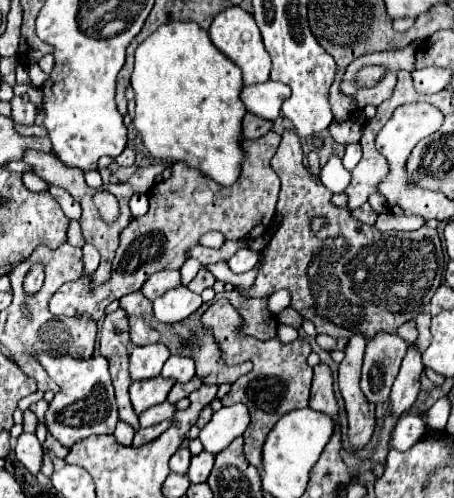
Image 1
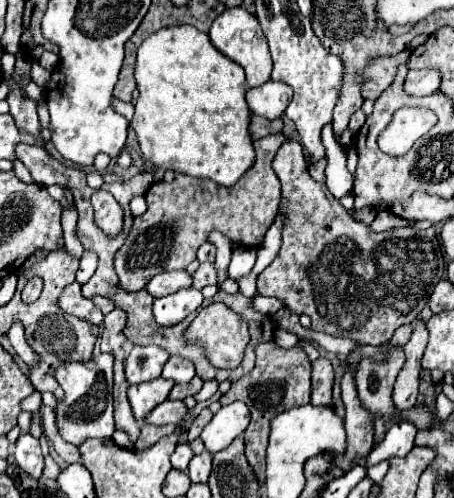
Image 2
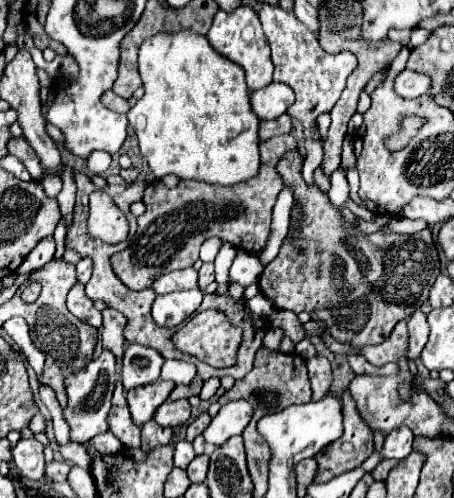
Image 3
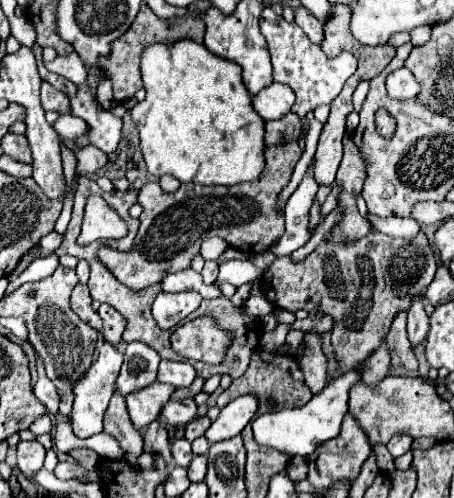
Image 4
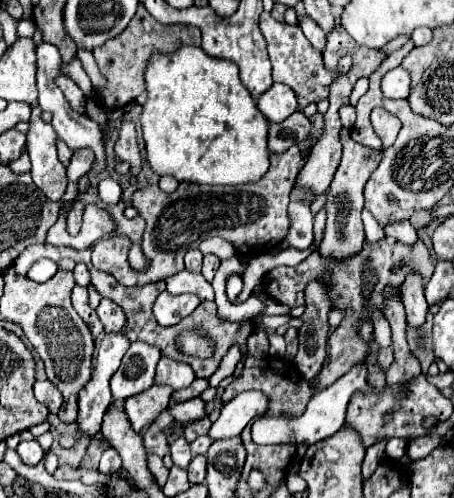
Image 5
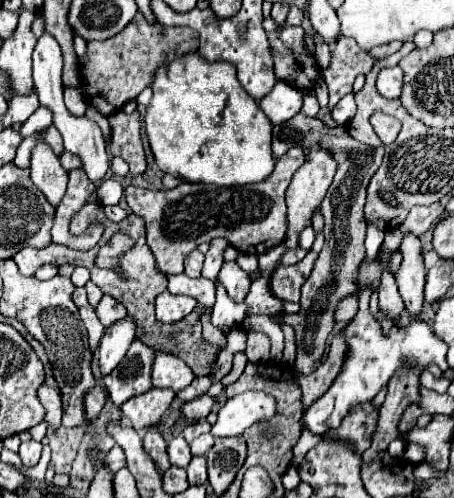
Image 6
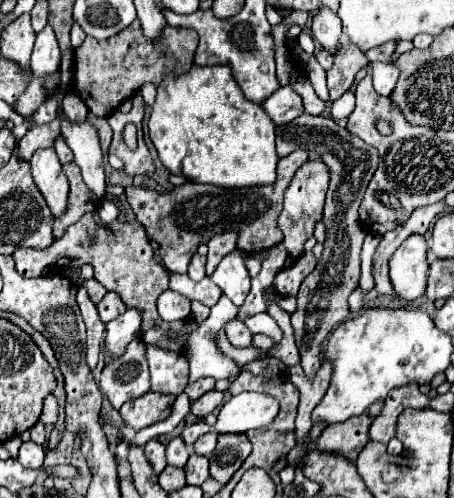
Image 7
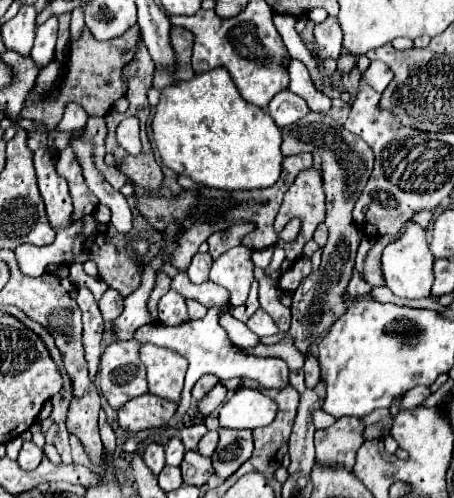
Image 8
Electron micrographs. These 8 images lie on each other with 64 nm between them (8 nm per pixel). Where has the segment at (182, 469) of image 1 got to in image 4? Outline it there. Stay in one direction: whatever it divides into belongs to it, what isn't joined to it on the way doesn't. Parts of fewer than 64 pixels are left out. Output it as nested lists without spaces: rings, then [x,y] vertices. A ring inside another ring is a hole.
[[[186,438],[182,440],[176,440],[172,444],[172,456],[174,456],[174,462],[182,468],[188,468],[188,464],[192,462],[192,450],[190,450],[190,442]]]

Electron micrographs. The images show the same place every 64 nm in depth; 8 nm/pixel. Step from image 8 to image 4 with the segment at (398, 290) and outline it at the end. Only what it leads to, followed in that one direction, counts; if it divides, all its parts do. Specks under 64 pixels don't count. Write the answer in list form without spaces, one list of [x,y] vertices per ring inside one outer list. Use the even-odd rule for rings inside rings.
[[[390,216],[390,218],[372,218],[372,224],[376,226],[378,232],[382,234],[388,234],[390,238],[406,238],[406,240],[412,240],[420,226],[414,218],[396,218],[396,216]],[[414,296],[408,308],[408,338],[412,344],[420,344],[428,334],[428,314],[424,312],[424,298]]]

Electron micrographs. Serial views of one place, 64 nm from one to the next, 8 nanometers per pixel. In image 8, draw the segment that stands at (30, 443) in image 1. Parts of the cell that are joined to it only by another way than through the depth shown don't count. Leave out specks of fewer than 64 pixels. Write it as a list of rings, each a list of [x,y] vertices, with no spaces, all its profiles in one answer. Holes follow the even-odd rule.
[[[24,442],[20,456],[18,456],[20,468],[22,470],[34,470],[34,468],[38,468],[40,460],[42,460],[42,450],[34,442]]]

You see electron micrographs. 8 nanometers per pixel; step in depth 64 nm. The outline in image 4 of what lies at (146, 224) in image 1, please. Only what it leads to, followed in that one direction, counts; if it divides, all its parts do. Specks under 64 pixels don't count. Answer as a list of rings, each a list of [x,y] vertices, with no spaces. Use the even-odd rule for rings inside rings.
[[[288,142],[280,148],[268,146],[264,154],[266,168],[262,176],[248,184],[236,184],[232,188],[180,184],[180,188],[172,194],[162,192],[160,184],[144,184],[136,200],[142,206],[142,214],[134,250],[120,252],[110,246],[102,246],[98,250],[100,262],[116,278],[120,278],[124,286],[142,290],[172,272],[188,268],[192,256],[200,250],[200,242],[212,236],[224,238],[232,248],[246,252],[246,256],[270,250],[284,234],[284,214],[276,208],[276,200],[290,182],[302,150],[298,142]],[[78,284],[74,290],[72,290],[72,300],[70,300],[70,304],[72,304],[72,310],[86,322],[86,324],[90,324],[94,330],[102,330],[102,322],[100,322],[100,316],[98,316],[98,312],[94,312],[92,310],[92,298],[90,298],[90,294],[88,294],[88,290],[82,286],[82,284]]]

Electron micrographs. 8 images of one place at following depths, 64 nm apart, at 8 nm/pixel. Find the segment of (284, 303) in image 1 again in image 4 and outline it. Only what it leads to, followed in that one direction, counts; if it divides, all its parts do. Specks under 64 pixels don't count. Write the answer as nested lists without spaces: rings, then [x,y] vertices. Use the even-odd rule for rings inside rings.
[[[250,296],[246,300],[246,306],[242,306],[242,312],[252,316],[266,316],[272,312],[272,302],[266,300],[266,296]]]

